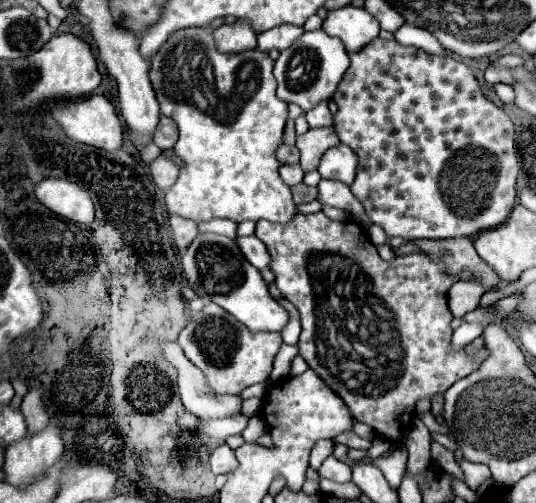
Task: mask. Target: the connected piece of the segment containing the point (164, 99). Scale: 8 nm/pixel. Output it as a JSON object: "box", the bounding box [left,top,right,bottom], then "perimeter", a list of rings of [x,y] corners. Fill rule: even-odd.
{"box":[148,26,296,224],"perimeter":[[[206,26],[172,32],[150,58],[148,76],[162,114],[170,116],[178,124],[180,138],[174,152],[184,162],[176,184],[166,192],[168,212],[194,220],[196,224],[212,218],[228,218],[232,222],[258,222],[262,218],[272,222],[288,222],[288,218],[292,218],[296,206],[292,202],[290,186],[286,186],[278,174],[280,162],[274,158],[276,148],[282,144],[288,108],[286,102],[276,96],[276,78],[272,76],[272,66],[274,60],[258,48],[242,54],[220,54],[214,46],[212,30]],[[236,82],[248,82],[248,98],[234,94]]]}

